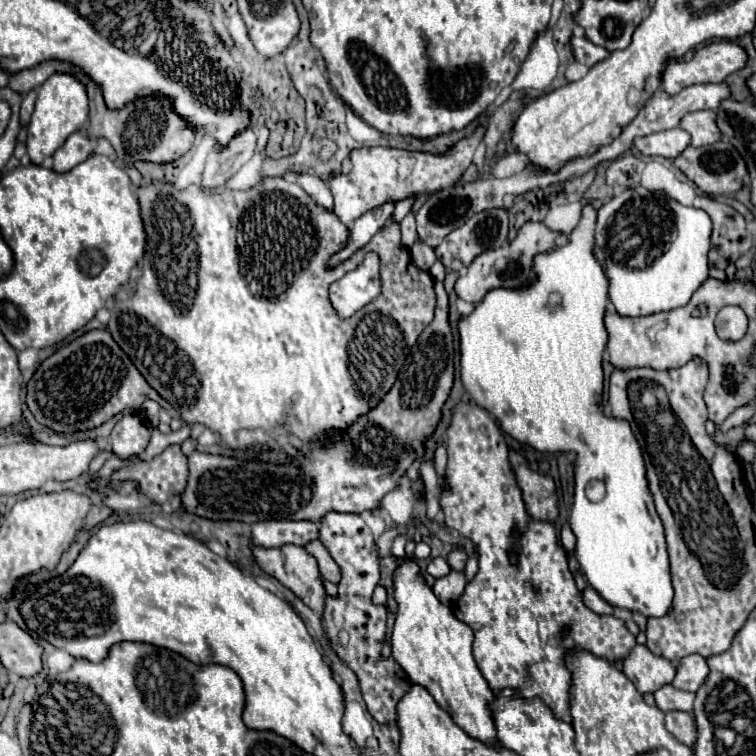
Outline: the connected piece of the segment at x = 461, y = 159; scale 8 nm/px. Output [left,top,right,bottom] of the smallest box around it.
[328,126,486,224]

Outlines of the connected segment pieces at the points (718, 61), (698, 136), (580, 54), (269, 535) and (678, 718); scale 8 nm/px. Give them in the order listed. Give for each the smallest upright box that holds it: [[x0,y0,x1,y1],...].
[[660,42,746,94],[678,110,720,146],[570,34,608,66],[252,520,316,548],[666,712,696,746]]

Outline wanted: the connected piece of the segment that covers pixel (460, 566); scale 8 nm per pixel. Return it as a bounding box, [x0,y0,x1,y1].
[446,548,468,572]

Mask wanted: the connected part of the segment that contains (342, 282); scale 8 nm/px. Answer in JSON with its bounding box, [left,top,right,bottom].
[330,252,380,320]

